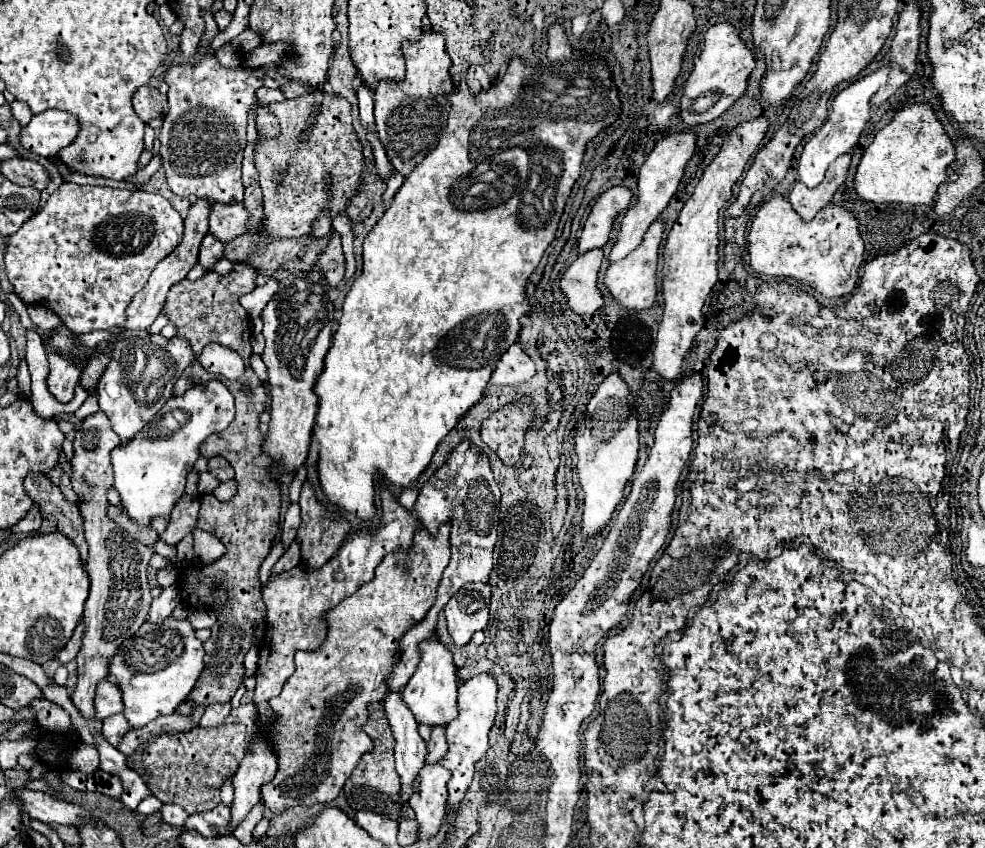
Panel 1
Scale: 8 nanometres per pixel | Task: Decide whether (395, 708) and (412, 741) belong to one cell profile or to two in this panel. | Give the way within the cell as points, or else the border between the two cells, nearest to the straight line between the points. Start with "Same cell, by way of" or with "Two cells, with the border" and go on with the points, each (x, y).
Same cell, by way of (409, 722)

